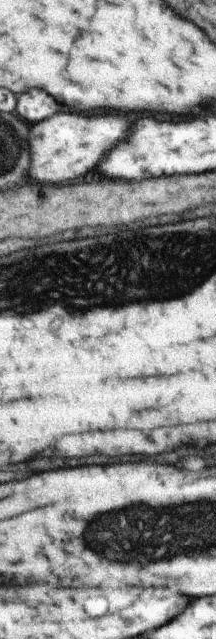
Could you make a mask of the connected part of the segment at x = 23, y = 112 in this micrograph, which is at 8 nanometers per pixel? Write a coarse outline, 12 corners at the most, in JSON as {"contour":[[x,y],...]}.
{"contour":[[44,91],[22,97],[18,116],[27,123],[48,120],[60,105]]}

